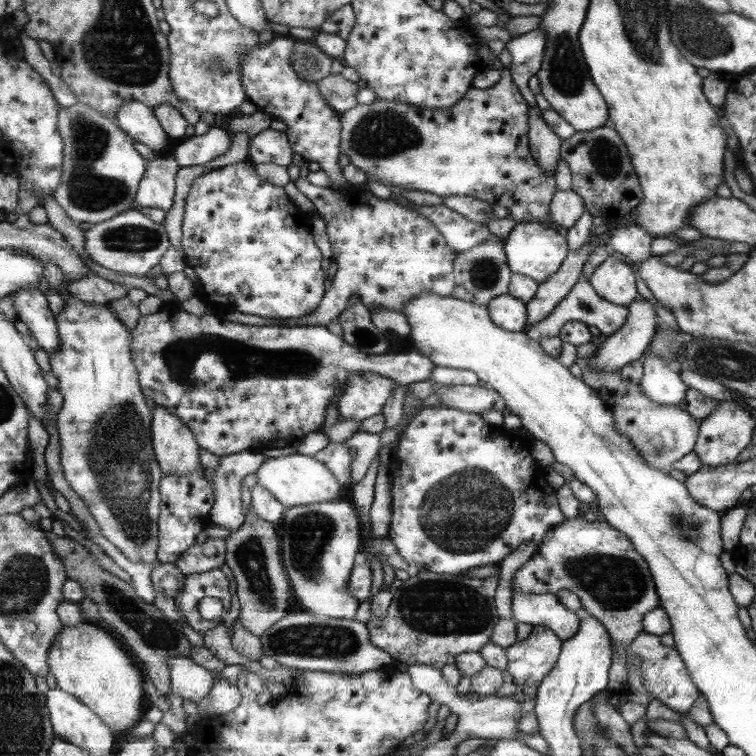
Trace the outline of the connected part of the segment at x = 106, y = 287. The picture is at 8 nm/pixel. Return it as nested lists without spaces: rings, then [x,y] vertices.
[[[89,269],[89,273],[84,278],[69,281],[66,290],[68,290],[71,296],[75,296],[82,302],[107,304],[111,300],[127,296],[127,292],[130,289],[98,277]]]

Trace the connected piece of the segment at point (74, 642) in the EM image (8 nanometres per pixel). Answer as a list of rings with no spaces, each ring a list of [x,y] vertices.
[[[85,620],[76,626],[60,631],[49,652],[51,672],[57,680],[57,688],[73,693],[114,733],[121,741],[128,730],[132,730],[142,716],[144,700],[144,680],[140,670],[132,664],[128,654],[120,648],[110,634],[96,626],[88,626]]]

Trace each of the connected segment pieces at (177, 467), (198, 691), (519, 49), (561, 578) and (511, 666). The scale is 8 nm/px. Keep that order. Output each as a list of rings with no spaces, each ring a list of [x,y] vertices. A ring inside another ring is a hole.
[[[158,403],[154,407],[153,451],[163,473],[186,476],[201,467],[201,447],[192,430],[166,409]]]
[[[186,656],[169,658],[167,663],[171,672],[170,692],[179,694],[184,701],[197,705],[209,695],[215,683],[213,671]]]
[[[539,28],[510,39],[505,44],[510,52],[510,72],[530,106],[536,106],[535,95],[528,88],[528,80],[541,67],[546,48],[546,35]]]
[[[579,516],[566,519],[546,532],[537,552],[516,571],[512,590],[554,594],[567,590],[578,596],[583,608],[606,626],[606,631],[617,644],[606,687],[614,692],[622,691],[628,678],[625,648],[645,630],[645,614],[660,607],[660,596],[649,564],[625,533],[618,532],[606,521],[588,522]]]
[[[540,625],[534,626],[530,636],[526,640],[517,640],[516,644],[505,649],[505,655],[508,659],[506,675],[510,681],[514,681],[518,685],[524,684],[526,687],[538,687],[546,678],[546,675],[557,666],[562,646],[564,646],[564,642],[550,628]]]

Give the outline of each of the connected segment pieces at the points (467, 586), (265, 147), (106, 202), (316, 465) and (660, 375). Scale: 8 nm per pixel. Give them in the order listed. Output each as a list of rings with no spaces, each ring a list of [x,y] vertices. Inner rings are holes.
[[[420,572],[416,576],[411,576],[395,590],[386,617],[375,617],[371,613],[366,625],[370,632],[370,642],[375,644],[376,648],[388,652],[396,662],[440,671],[446,663],[456,663],[458,655],[479,652],[486,643],[492,640],[494,628],[501,619],[494,603],[498,580],[498,575],[478,579],[462,575]]]
[[[267,128],[260,131],[250,142],[248,159],[255,164],[276,164],[288,167],[292,163],[292,148],[287,133]]]
[[[79,100],[74,106],[61,107],[59,131],[65,142],[62,151],[65,162],[55,199],[75,224],[104,223],[135,208],[147,160],[136,151],[134,141],[117,127],[116,122]]]
[[[299,453],[278,458],[267,458],[255,472],[257,483],[264,486],[286,508],[306,504],[336,501],[344,494],[337,476],[322,461]]]
[[[646,352],[642,359],[644,376],[640,387],[650,401],[662,406],[674,406],[684,400],[688,386],[676,370],[672,370],[668,363],[650,352]]]

